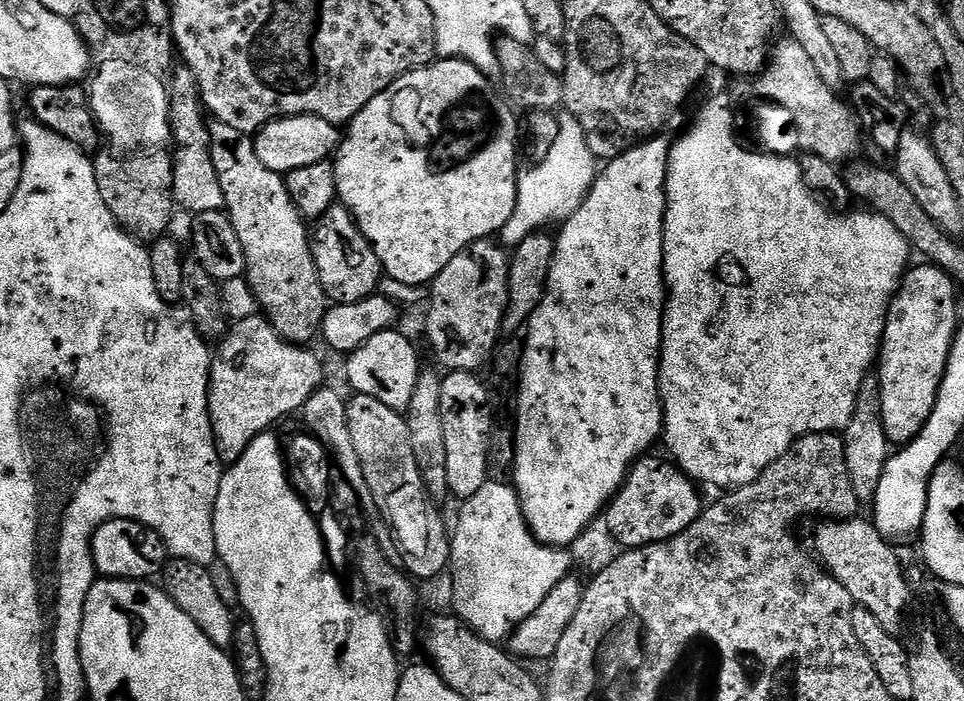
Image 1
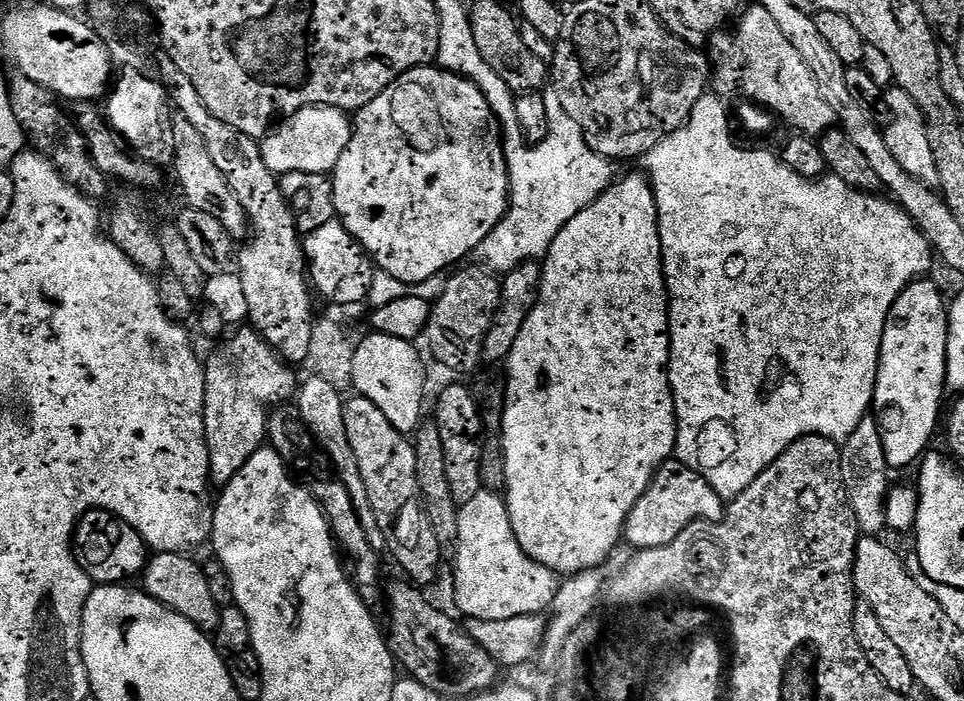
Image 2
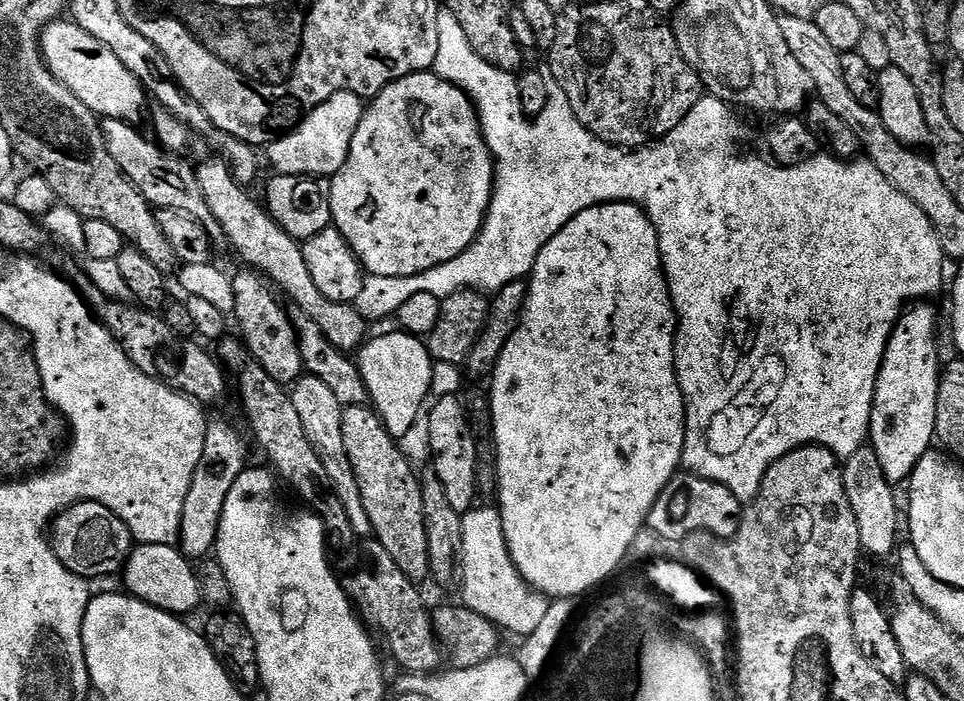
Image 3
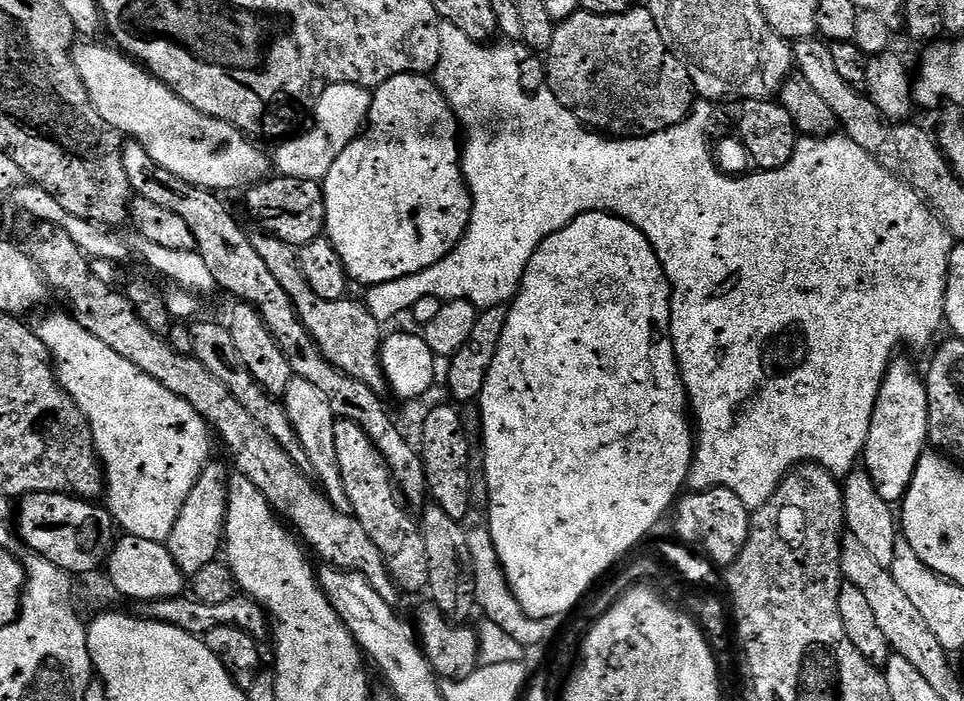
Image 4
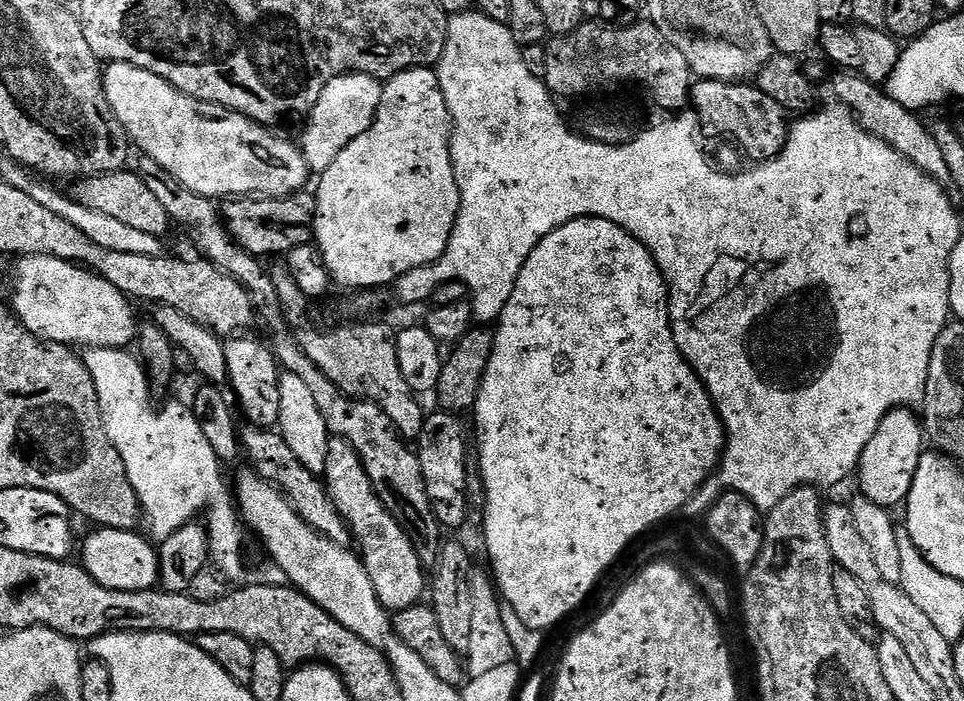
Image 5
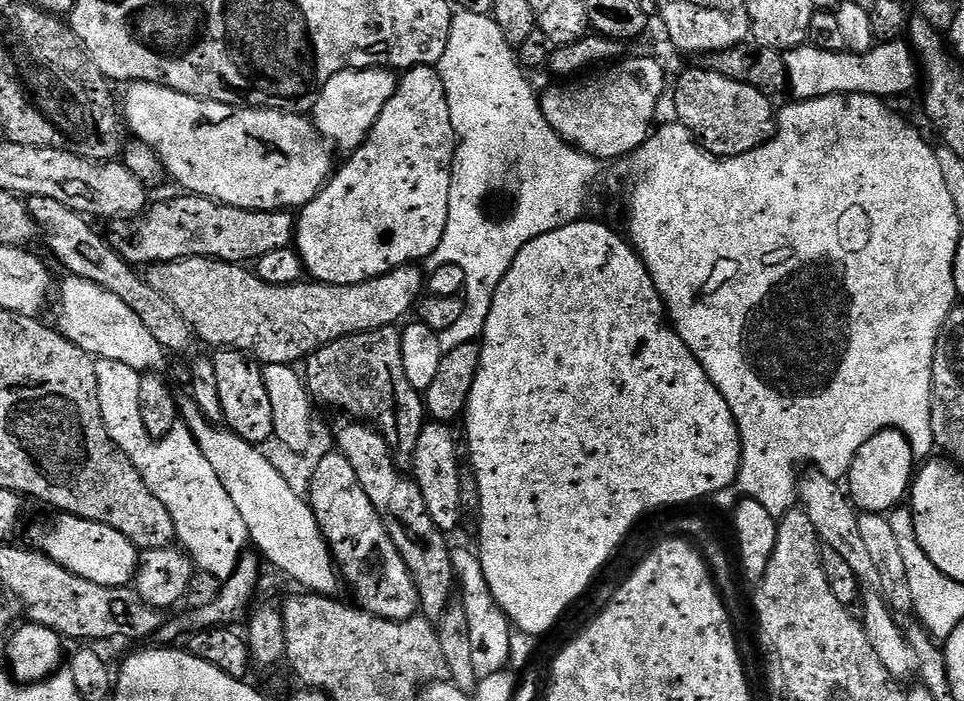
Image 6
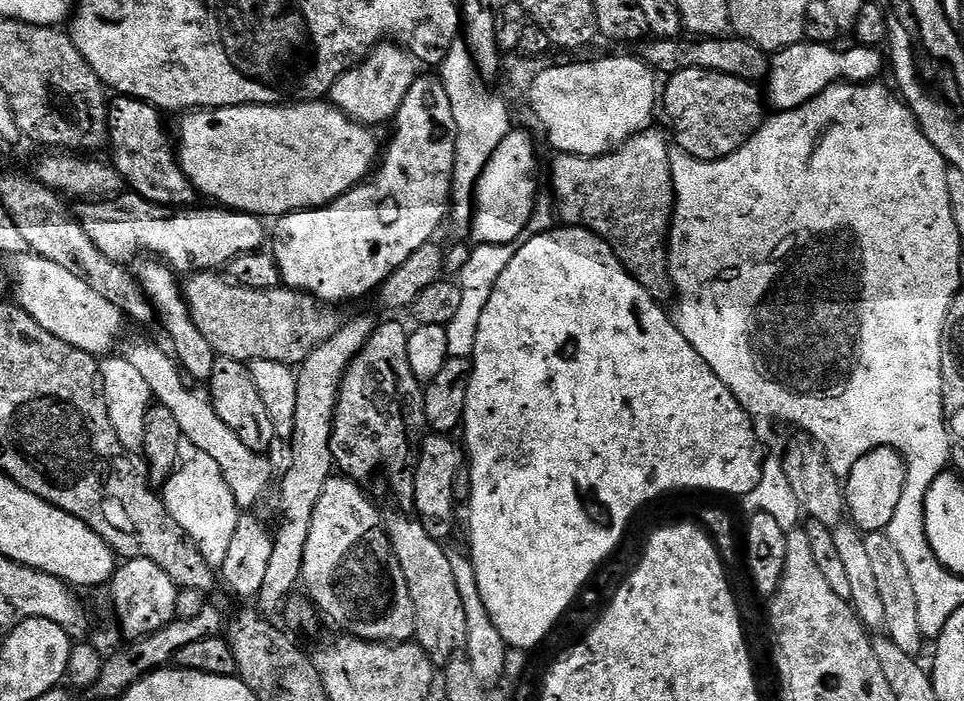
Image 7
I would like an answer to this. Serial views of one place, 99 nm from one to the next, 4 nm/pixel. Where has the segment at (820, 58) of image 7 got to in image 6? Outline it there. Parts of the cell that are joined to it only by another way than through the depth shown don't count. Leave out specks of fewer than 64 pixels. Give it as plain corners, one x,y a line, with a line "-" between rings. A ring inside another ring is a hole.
907,39
886,40
877,43
869,52
831,52
818,50
811,46
792,48
784,53
786,74
788,75
789,93
793,92
796,100
813,100
823,96
839,96
849,92
866,94
867,96
900,96
918,84
918,61
912,51
912,45

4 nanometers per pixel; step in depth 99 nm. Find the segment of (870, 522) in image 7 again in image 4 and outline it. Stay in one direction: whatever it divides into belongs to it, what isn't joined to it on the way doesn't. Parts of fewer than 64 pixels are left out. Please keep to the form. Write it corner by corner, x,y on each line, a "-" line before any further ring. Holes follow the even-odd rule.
893,359
888,366
888,373
884,376
884,381
878,394
878,402
874,406
874,414
870,422
870,434
866,438
866,446
862,457
862,464
870,474
874,486
878,486
878,494
886,498
886,502
896,506
903,501
908,492
910,482
914,478
914,470
918,466
921,456
926,451
928,438
928,385
916,373
916,368
908,360

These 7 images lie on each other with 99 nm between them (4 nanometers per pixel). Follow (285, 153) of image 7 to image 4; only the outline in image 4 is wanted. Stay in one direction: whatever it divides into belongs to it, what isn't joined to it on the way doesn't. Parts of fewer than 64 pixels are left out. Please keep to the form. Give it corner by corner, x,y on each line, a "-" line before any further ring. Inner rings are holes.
100,42
81,43
73,51
72,60
98,114
102,114
104,121
110,127
118,129
129,141
141,144
146,154
150,154
150,158
158,162
158,166
166,166
170,174
178,174
178,178
217,194
232,192
235,188
247,189
253,184
259,184
269,175
270,156
256,145
259,143
253,142
234,126
194,110
194,106
187,104
177,92
173,92
137,61
121,54
115,47
103,48
96,43

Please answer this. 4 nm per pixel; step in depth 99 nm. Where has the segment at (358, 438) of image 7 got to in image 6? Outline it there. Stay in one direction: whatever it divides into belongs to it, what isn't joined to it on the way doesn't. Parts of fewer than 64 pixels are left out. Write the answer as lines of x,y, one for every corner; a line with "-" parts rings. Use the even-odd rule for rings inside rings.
393,326
344,336
312,353
306,361
306,383
313,401
341,408
344,414
367,422
386,438
399,463
411,465
418,434
426,423
421,393
410,386
406,366
402,366
401,329

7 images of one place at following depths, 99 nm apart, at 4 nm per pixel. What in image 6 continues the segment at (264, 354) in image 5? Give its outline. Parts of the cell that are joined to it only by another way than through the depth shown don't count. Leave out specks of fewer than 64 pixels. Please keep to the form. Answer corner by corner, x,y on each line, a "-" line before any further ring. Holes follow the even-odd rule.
233,348
217,351
211,357
214,375
218,378
218,394
222,397
223,423
238,438
257,446
275,437
274,409
266,391
263,367
249,353
236,352

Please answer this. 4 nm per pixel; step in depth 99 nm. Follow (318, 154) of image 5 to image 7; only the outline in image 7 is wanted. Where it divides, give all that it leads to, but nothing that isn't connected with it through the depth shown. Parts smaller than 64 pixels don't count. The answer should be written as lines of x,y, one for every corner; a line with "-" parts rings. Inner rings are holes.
381,42
361,64
344,72
330,93
331,103
341,108
352,120
360,124
377,126
393,119
402,106
410,86
418,78
417,61
413,60
399,44

